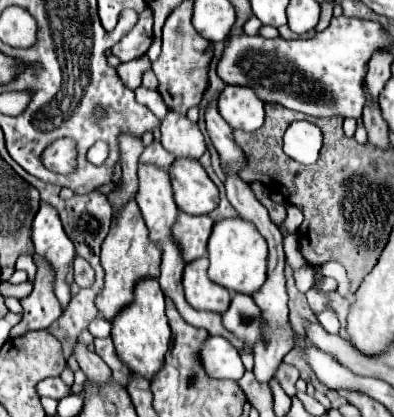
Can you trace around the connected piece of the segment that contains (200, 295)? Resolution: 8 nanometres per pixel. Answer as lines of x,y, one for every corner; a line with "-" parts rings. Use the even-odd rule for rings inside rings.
205,256
185,264
183,280
181,280
185,288
185,300
197,310
209,310
209,312
223,314
229,308
231,292
209,280
207,266
209,262

